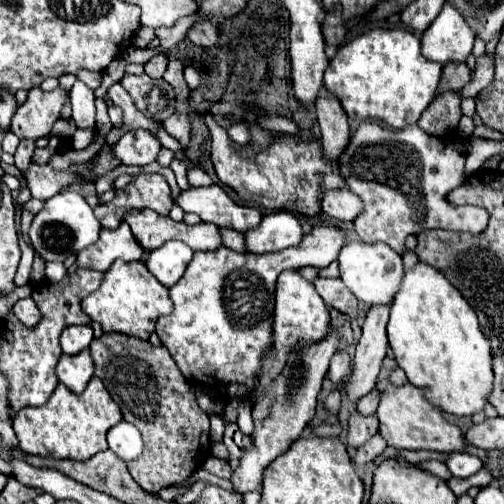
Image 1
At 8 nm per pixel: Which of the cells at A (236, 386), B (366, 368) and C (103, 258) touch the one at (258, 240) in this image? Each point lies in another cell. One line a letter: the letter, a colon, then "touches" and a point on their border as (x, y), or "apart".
A: touches (275, 250)
B: apart
C: apart

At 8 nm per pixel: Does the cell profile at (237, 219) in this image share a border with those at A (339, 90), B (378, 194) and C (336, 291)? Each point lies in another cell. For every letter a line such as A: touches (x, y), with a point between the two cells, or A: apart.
A: apart
B: apart
C: apart

